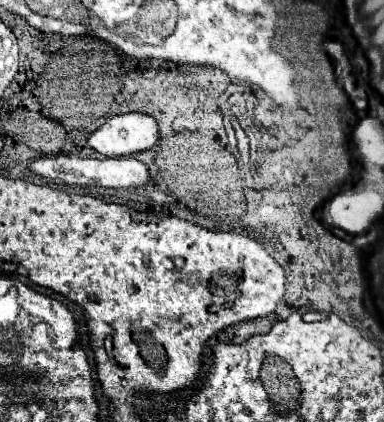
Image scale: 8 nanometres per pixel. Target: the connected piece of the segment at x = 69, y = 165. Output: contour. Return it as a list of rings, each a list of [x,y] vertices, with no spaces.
[[[42,156],[30,162],[30,170],[38,176],[62,180],[66,184],[78,184],[78,186],[102,186],[102,188],[144,188],[152,186],[154,178],[150,174],[150,168],[136,160],[136,158],[76,158],[76,156]]]

